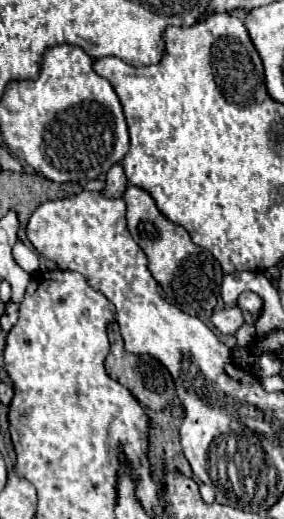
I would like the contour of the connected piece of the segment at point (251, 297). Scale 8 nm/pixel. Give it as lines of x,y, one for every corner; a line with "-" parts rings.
243,293
239,297
239,309
243,309
243,313
247,313
247,317
251,317
251,313
259,313
261,315
261,307
263,307
263,299
257,293

